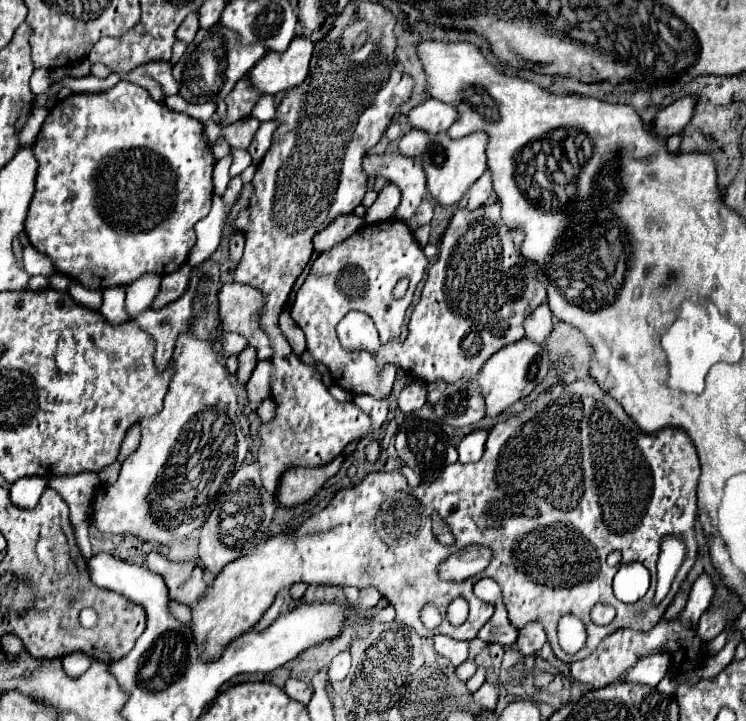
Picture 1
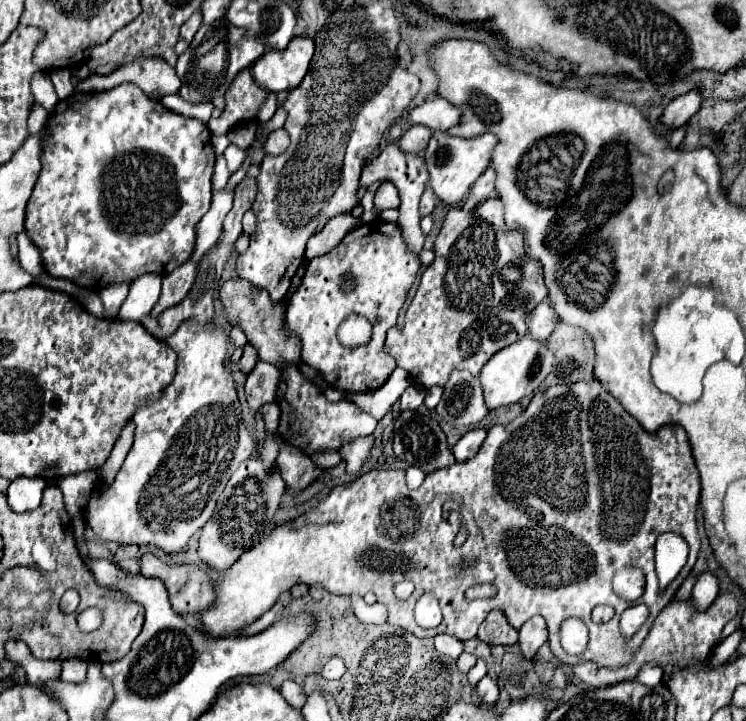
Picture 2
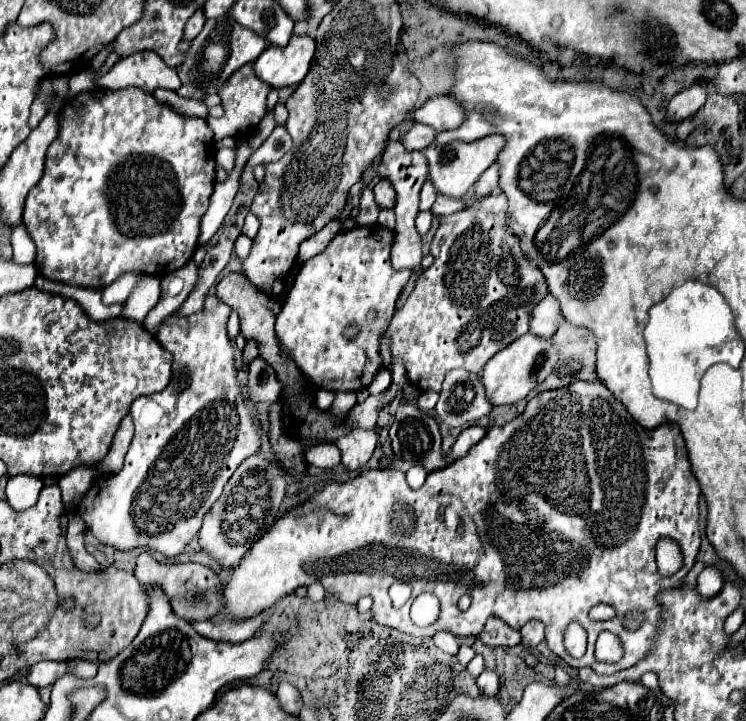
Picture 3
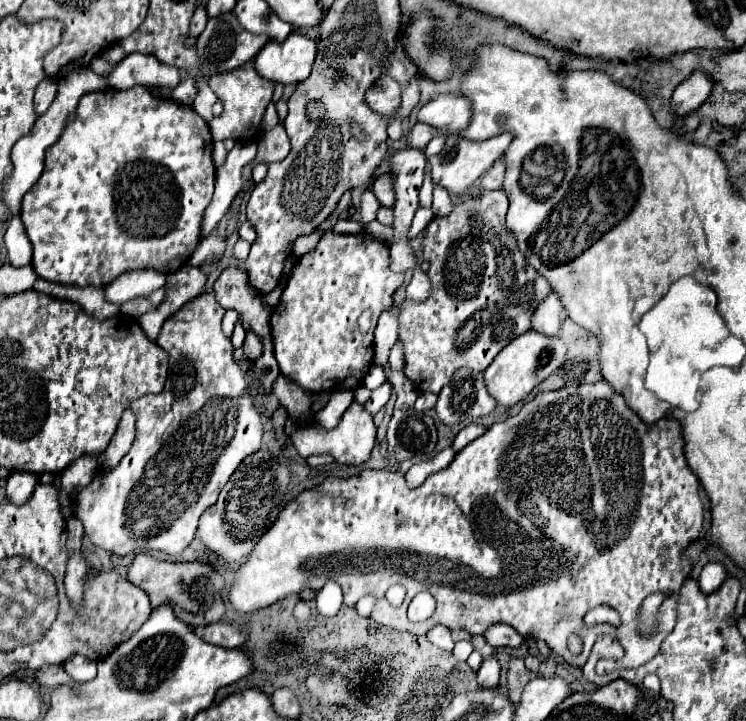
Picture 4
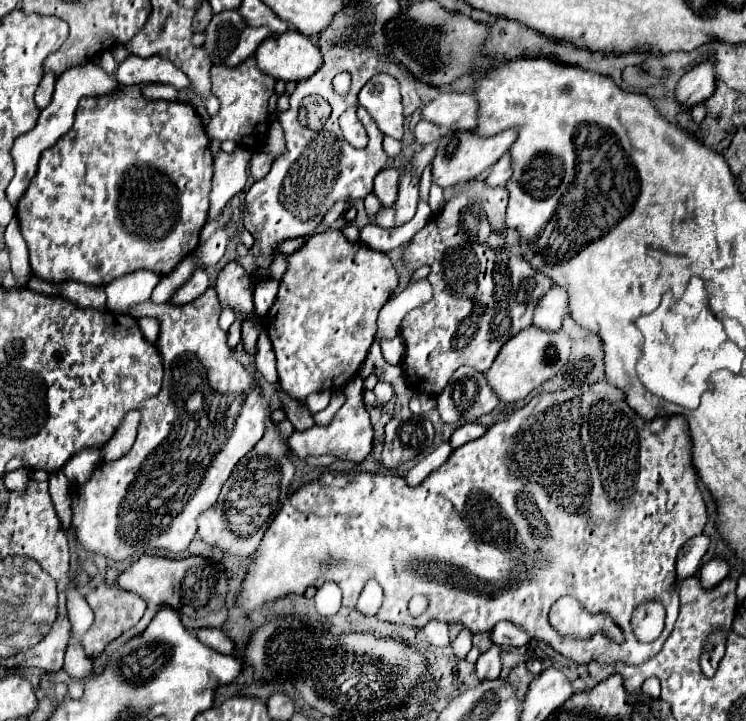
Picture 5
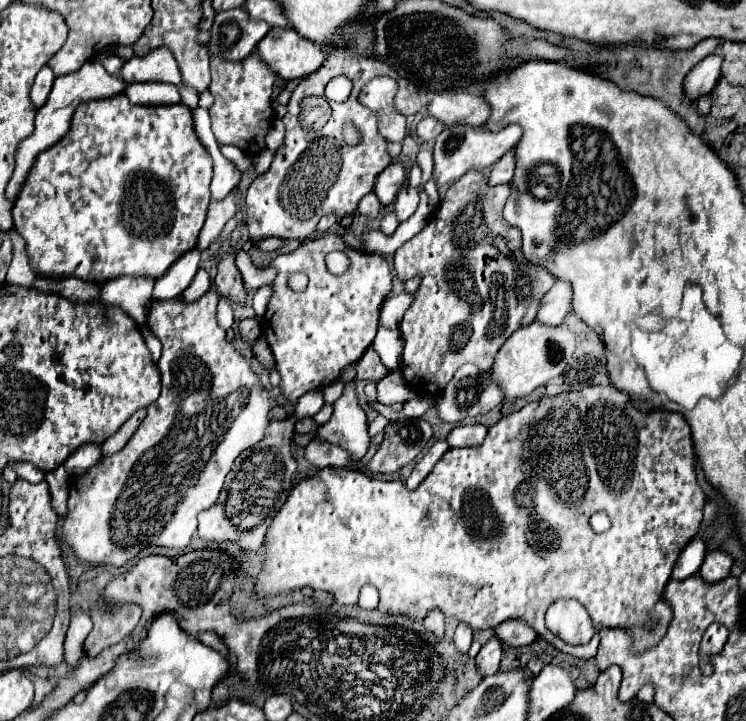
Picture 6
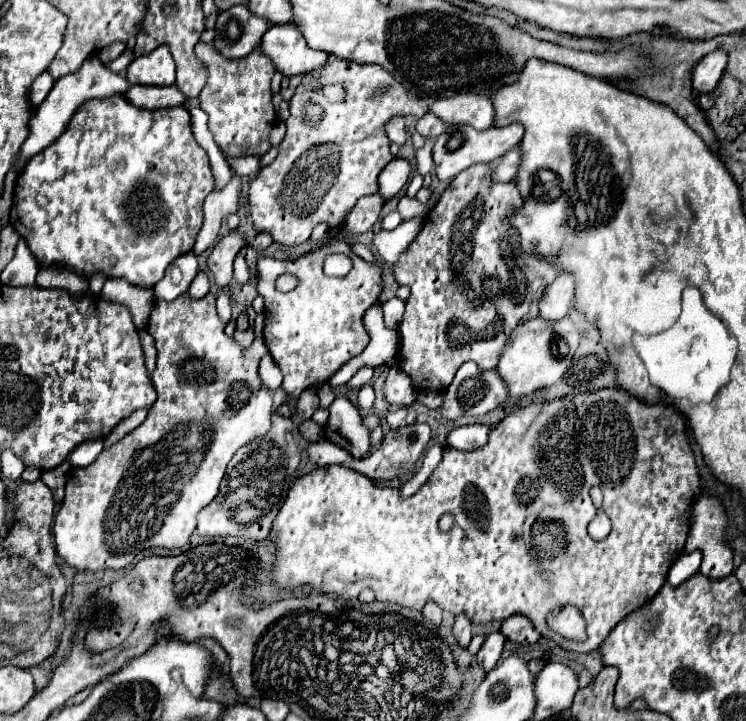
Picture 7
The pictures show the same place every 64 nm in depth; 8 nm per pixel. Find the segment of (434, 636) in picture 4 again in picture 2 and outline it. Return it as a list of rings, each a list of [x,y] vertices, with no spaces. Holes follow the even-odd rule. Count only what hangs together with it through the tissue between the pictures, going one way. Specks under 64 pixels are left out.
[[[438,634],[438,636],[434,638],[434,646],[436,646],[438,652],[442,652],[442,654],[454,658],[454,660],[456,660],[456,658],[462,654],[462,650],[464,650],[462,642],[456,640],[456,638],[452,638],[450,634]]]

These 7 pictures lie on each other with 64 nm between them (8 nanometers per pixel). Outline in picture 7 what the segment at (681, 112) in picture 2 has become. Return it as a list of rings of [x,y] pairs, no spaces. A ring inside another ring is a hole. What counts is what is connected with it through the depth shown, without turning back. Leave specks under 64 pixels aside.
[[[722,48],[714,50],[708,56],[704,56],[700,60],[700,64],[692,72],[692,86],[694,86],[694,90],[698,90],[702,94],[712,92],[718,86],[722,74],[726,70],[726,64],[728,64],[728,52],[722,50]]]

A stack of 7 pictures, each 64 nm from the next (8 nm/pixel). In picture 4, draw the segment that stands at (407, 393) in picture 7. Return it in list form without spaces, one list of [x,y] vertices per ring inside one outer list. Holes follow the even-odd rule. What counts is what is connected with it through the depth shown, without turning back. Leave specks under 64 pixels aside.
[[[384,382],[380,388],[376,388],[376,390],[372,392],[372,396],[370,396],[370,400],[364,404],[364,408],[366,408],[370,414],[376,414],[376,412],[388,402],[390,394],[392,394],[392,386],[390,386],[388,382]]]

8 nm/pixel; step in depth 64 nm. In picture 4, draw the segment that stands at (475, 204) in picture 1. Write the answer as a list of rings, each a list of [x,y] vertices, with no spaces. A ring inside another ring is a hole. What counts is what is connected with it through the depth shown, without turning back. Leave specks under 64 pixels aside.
[[[500,158],[496,160],[496,164],[484,174],[480,186],[482,190],[500,190],[502,182],[504,182],[504,174],[506,174],[506,162]]]

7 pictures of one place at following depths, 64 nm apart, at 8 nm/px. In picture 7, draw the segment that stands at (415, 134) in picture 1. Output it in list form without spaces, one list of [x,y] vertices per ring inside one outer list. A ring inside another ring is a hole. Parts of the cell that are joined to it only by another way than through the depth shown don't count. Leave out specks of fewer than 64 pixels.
[[[426,112],[426,114],[418,120],[416,130],[418,130],[422,136],[426,136],[426,138],[434,138],[434,136],[440,136],[440,134],[446,130],[446,124],[444,124],[438,116],[434,116],[432,112]]]

